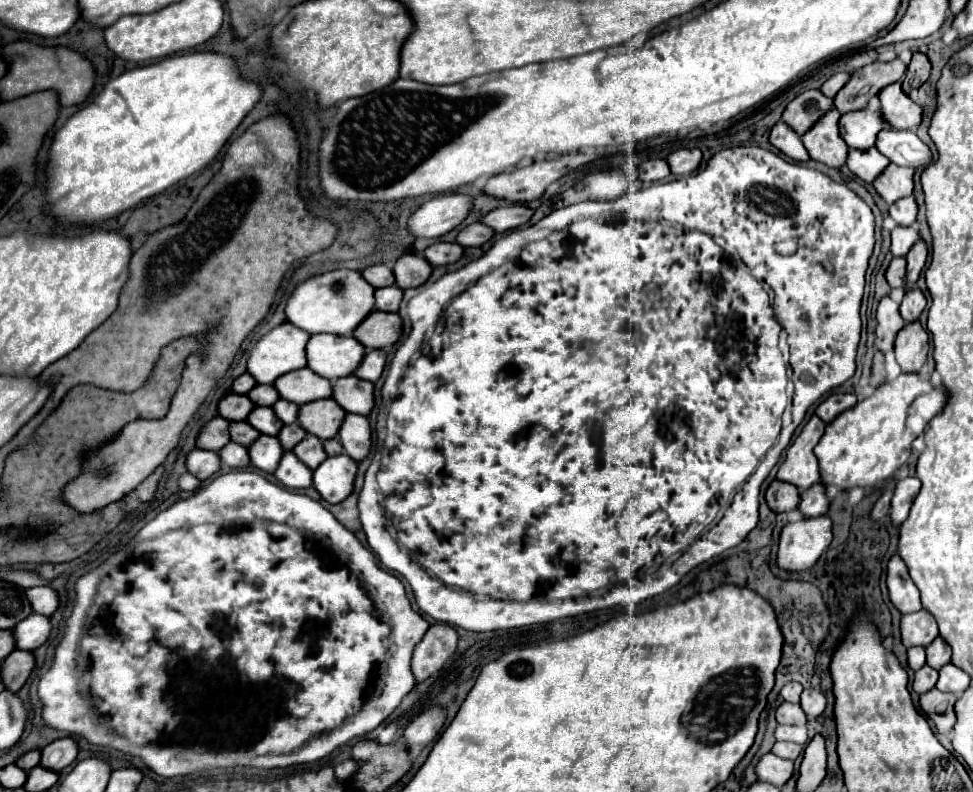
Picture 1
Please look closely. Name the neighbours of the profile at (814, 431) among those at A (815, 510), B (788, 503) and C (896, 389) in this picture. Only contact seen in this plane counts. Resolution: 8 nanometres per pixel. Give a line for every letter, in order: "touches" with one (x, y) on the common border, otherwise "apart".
A: touches (809, 488)
B: touches (789, 483)
C: touches (815, 455)

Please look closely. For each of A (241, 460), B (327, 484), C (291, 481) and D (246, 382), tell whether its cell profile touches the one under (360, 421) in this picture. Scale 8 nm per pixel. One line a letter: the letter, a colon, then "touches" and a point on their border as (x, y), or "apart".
A: apart
B: touches (350, 456)
C: apart
D: apart

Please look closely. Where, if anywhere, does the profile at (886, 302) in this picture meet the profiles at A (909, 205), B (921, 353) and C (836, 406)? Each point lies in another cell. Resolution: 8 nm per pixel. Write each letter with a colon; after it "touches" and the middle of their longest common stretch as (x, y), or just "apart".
A: apart
B: touches (897, 335)
C: apart

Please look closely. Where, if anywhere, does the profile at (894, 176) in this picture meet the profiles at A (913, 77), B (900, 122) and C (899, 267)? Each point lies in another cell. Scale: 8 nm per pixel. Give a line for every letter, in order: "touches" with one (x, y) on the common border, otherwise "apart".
A: apart
B: apart
C: apart

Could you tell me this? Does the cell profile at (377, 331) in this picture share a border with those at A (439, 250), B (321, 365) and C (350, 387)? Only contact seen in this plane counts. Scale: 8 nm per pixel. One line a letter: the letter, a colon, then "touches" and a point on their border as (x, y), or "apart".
A: apart
B: touches (359, 342)
C: apart

